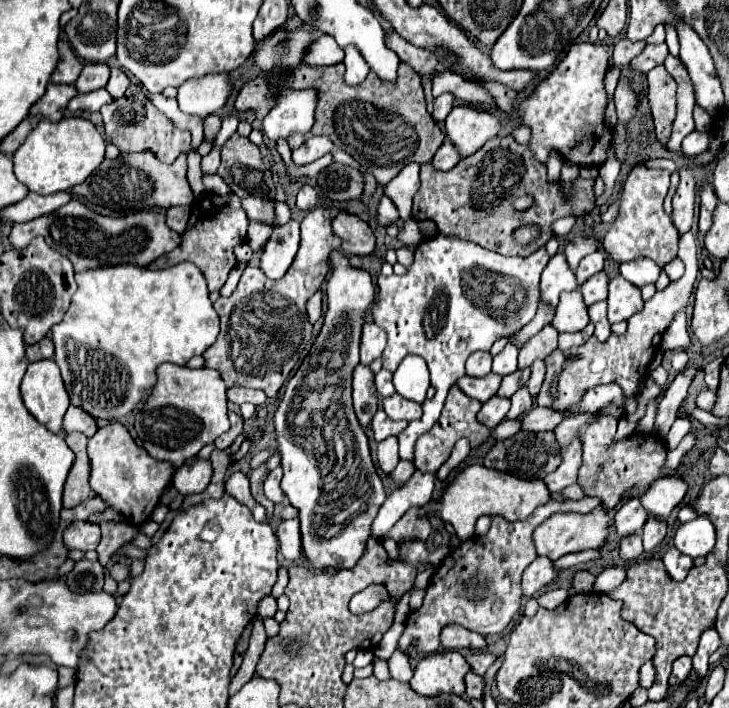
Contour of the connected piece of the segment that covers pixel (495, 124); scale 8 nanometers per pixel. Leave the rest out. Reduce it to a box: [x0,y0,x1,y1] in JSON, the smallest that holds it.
[444,106,500,156]

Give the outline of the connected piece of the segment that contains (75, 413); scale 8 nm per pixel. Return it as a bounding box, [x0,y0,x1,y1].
[64,406,96,438]

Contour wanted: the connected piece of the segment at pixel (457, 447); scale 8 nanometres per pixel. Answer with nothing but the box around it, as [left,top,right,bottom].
[436,440,470,482]

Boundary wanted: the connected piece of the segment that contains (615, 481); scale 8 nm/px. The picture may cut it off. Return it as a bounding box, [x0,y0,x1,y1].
[578,416,676,510]

